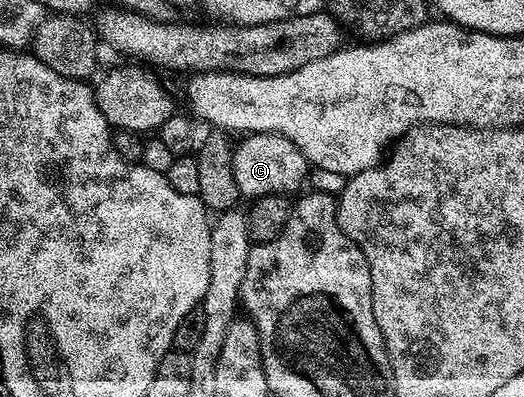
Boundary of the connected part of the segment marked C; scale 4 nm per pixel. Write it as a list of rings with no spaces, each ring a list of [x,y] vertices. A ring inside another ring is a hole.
[[[255,132],[244,137],[245,140],[240,145],[239,143],[234,147],[233,150],[233,173],[235,174],[235,186],[239,186],[242,197],[245,198],[256,198],[259,196],[283,196],[286,194],[293,194],[298,191],[297,187],[305,180],[305,175],[311,172],[311,165],[308,160],[305,159],[305,155],[295,146],[295,142],[291,142],[287,138],[283,138],[277,132]]]

